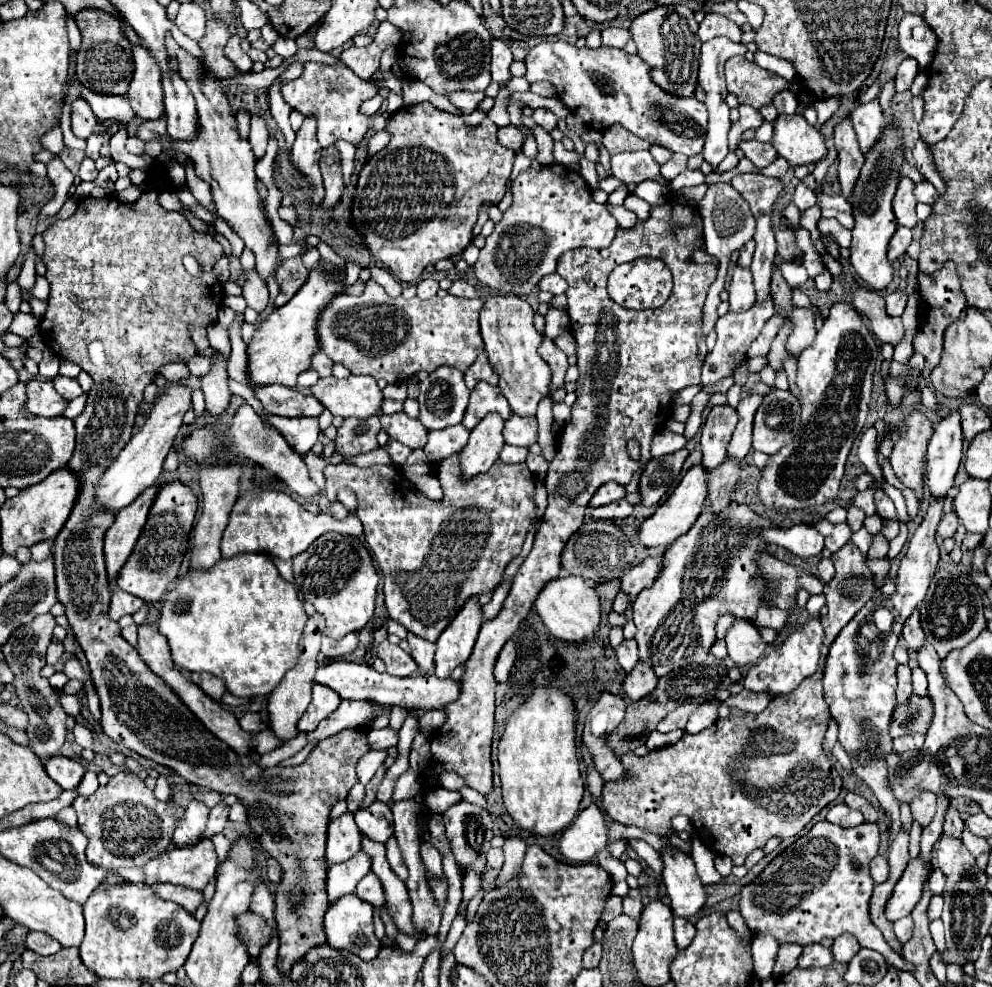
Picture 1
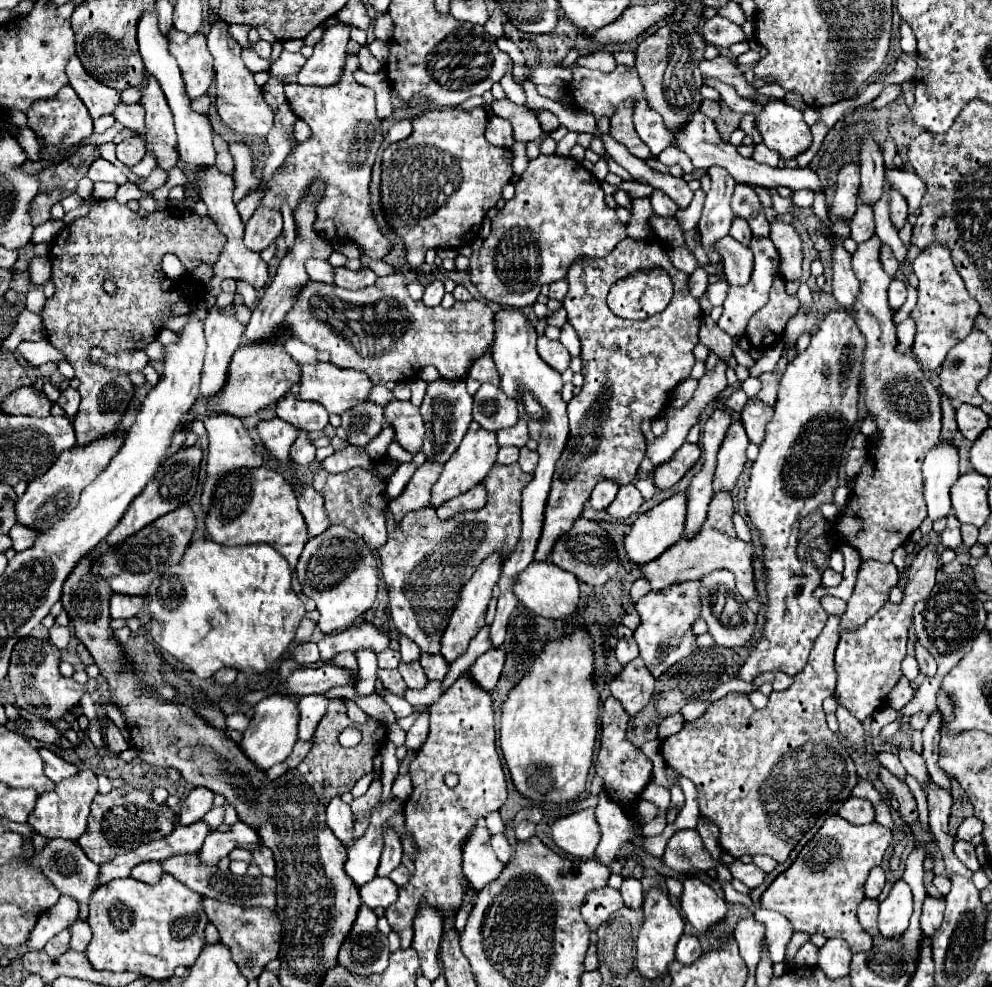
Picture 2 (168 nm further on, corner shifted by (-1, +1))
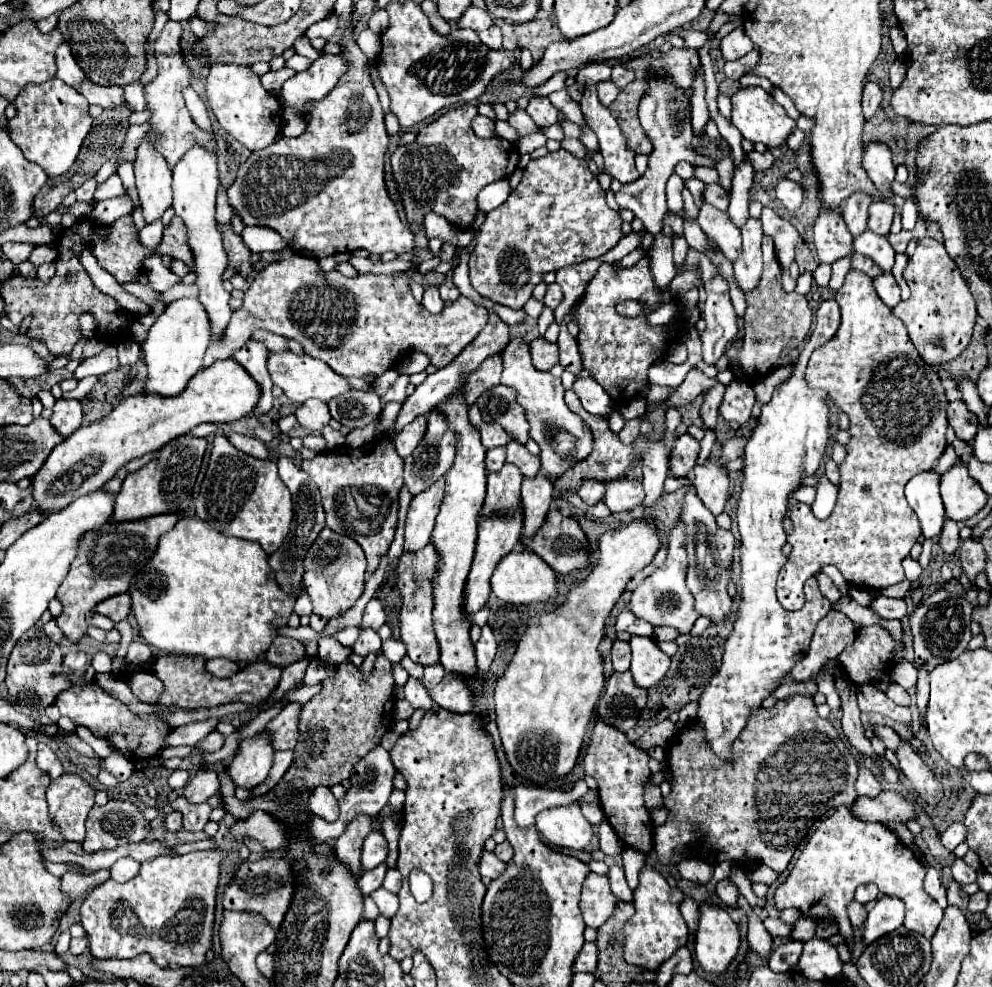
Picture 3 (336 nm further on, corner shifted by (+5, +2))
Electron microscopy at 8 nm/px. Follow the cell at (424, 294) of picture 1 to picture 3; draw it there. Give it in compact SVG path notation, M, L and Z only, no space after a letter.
M436 285L426 287L424 297L422 297L422 305L424 305L430 313L438 313L438 311L442 311L444 301L442 301L442 297L440 297L440 293L438 293L438 287L436 287Z

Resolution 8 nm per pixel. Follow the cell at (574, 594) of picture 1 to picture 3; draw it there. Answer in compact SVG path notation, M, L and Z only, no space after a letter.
M522 549L522 551L512 551L498 563L492 575L492 593L506 603L518 603L518 605L530 601L550 601L556 599L558 595L556 583L558 583L556 571L552 567L546 567L546 563L542 563L542 559L534 555L534 551Z

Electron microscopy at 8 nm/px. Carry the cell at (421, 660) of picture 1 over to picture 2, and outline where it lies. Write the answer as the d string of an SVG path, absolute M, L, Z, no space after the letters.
M422 654L420 664L422 664L428 680L444 680L444 676L446 676L446 672L448 672L448 666L450 666L450 664L444 660L444 656L440 656L440 654L434 654L434 656Z

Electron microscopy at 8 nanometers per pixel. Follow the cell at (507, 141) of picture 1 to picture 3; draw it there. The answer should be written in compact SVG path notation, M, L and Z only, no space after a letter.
M478 115L478 117L474 119L472 129L474 129L474 133L476 133L478 137L484 137L484 139L496 135L496 131L494 131L494 121L492 121L490 117L484 117L484 115Z

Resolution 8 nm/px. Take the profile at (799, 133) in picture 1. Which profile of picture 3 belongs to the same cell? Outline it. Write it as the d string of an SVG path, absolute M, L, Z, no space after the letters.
M750 87L740 89L736 95L732 95L732 125L740 129L742 137L752 143L764 143L768 149L780 147L796 129L796 121L790 119L782 105L774 101L770 93L766 93L762 87Z

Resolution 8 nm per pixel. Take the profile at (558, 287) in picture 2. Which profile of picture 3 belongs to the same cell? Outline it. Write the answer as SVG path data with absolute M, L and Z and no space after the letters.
M552 283L548 285L548 291L546 291L546 297L544 297L544 305L556 309L556 305L562 301L562 289L558 283Z

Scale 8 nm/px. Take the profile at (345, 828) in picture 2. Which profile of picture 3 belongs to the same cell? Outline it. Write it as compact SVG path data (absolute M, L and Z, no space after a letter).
M316 787L310 795L310 811L324 821L336 821L340 817L340 805L328 787Z

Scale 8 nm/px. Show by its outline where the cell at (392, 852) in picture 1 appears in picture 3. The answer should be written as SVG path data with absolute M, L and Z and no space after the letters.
M388 869L386 877L384 877L384 887L392 893L398 893L400 891L400 875L398 875L398 869Z

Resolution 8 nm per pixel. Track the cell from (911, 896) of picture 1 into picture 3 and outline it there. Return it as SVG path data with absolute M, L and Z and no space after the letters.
M880 897L874 909L868 913L864 923L864 941L872 943L874 939L896 931L904 921L904 903L898 897Z

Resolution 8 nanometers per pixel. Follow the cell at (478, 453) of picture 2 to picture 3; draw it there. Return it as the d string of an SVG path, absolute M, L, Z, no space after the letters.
M442 477L426 491L414 495L406 517L404 551L420 551L422 547L428 545L444 493L446 493L446 479Z

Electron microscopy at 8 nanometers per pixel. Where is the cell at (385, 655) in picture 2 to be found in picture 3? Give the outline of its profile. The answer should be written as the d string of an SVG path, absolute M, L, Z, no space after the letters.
M388 639L388 641L382 643L382 655L384 655L388 661L392 661L392 663L398 663L404 653L406 653L406 647L404 647L404 643L398 641L398 639Z

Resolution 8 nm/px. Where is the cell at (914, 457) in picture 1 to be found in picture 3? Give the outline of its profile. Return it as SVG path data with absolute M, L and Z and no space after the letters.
M850 269L844 285L836 291L836 303L842 309L842 325L830 343L818 347L806 367L806 383L812 389L824 389L828 397L850 417L852 439L846 445L848 457L840 465L840 487L838 501L832 515L826 521L818 521L810 505L794 503L788 511L794 533L788 535L792 545L790 559L778 575L778 601L784 609L802 609L804 593L802 587L808 577L818 573L824 565L832 563L840 569L850 585L862 589L884 589L888 585L900 583L904 579L902 559L910 553L912 545L920 537L920 523L912 507L906 503L904 487L906 483L926 469L934 469L944 447L946 447L946 405L944 387L930 377L930 367L920 359L918 351L910 343L904 323L892 315L874 291L872 277L862 271Z

